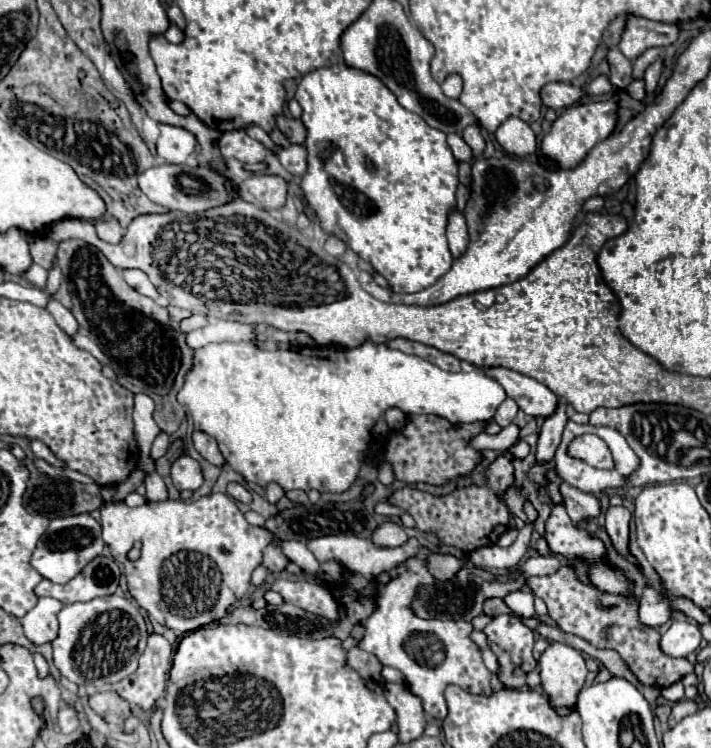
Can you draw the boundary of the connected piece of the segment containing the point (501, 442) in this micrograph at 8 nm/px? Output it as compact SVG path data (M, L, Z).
M510 424L510 426L506 426L500 434L492 436L490 448L492 448L492 450L508 450L508 448L518 440L518 434L520 434L520 428L518 428L516 424Z

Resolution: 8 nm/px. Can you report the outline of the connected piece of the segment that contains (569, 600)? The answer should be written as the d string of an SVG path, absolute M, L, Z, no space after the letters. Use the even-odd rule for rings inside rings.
M562 566L552 576L536 576L528 580L528 586L536 596L540 596L546 606L548 614L556 624L570 634L576 634L588 640L596 648L612 648L618 650L624 664L632 670L632 674L644 686L668 688L674 682L682 680L686 674L694 672L694 664L688 658L672 658L666 656L660 648L660 630L648 628L638 618L638 604L636 596L622 596L622 594L608 594L598 590L592 584L584 584L578 580L576 570L572 566ZM600 602L600 606L598 606ZM612 604L612 608L608 608ZM636 630L636 638L634 638Z

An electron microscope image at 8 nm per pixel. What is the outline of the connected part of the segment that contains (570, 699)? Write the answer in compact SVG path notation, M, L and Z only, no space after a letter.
M552 642L540 656L538 666L550 704L558 712L568 712L574 708L576 696L588 674L584 656L564 642Z

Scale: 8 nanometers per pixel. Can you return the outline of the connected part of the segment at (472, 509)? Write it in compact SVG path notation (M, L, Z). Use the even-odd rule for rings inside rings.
M498 456L486 470L486 476L488 476L486 486L460 488L442 498L426 494L426 492L418 492L418 490L406 486L406 488L394 492L394 496L390 498L390 504L396 504L396 506L404 508L408 514L412 514L416 520L416 526L420 530L434 532L434 534L438 534L440 542L444 542L448 546L456 546L468 554L488 542L496 544L500 534L504 534L510 524L510 512L498 500L498 494L502 494L514 480L514 468L512 468L510 460L506 460L504 456Z

